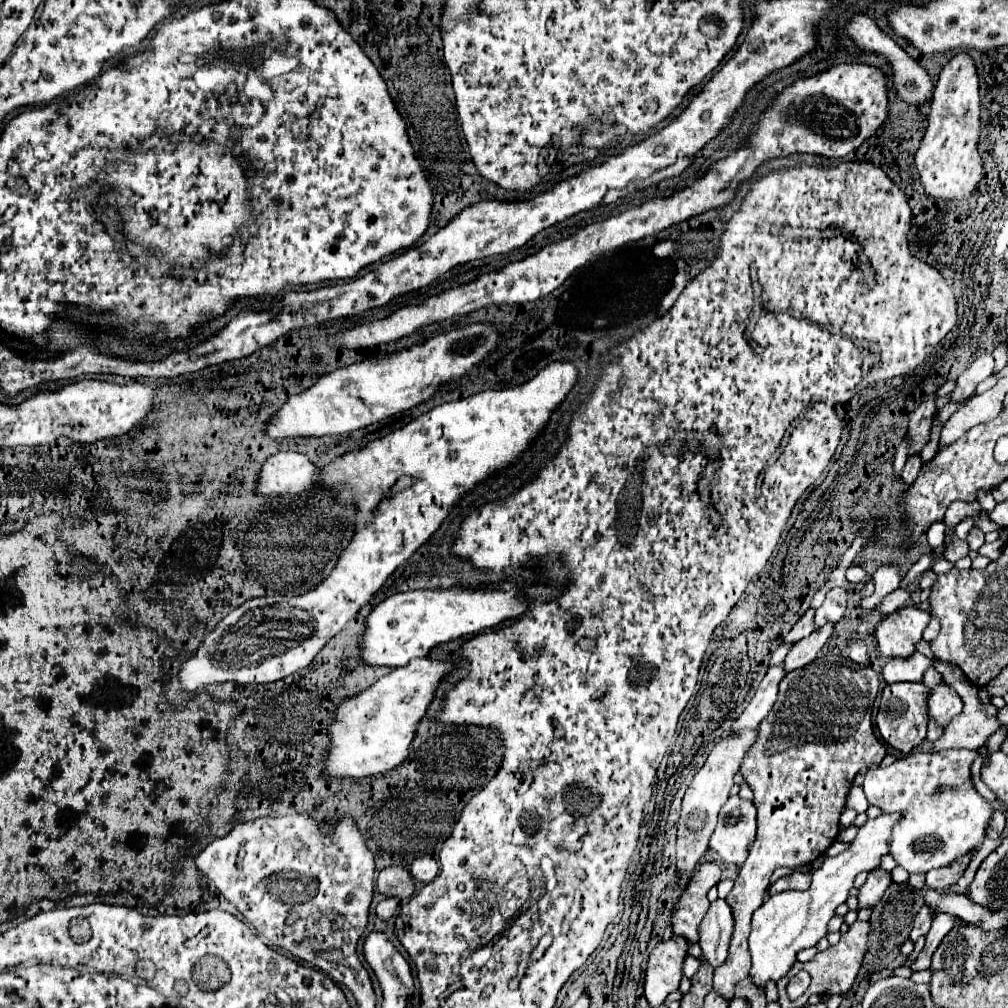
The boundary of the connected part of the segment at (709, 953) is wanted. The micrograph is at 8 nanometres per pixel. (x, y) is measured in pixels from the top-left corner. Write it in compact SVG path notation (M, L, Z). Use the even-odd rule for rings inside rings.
M716 898L702 924L700 924L700 946L702 946L702 956L704 960L716 970L724 964L724 958L728 956L728 938L732 938L732 908L728 906L726 900Z

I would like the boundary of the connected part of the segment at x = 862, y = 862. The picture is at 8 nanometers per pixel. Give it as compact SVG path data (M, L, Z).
M882 814L876 820L866 820L858 836L852 840L850 850L824 860L824 864L814 870L812 876L812 886L804 892L788 890L770 896L756 912L752 918L752 932L748 938L750 952L752 952L752 968L750 976L754 978L754 984L766 986L768 980L778 980L784 976L790 966L796 962L796 954L804 948L816 946L822 936L826 936L826 924L834 916L834 910L846 902L848 892L852 888L854 876L862 870L872 870L878 868L880 856L888 854L888 838L892 832L892 826L900 814Z

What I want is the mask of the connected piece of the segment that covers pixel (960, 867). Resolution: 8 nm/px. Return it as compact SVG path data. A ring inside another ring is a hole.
M966 854L964 858L944 866L944 868L938 868L938 870L930 870L926 874L926 888L932 888L932 890L938 890L938 892L944 892L946 888L950 888L952 884L958 882L958 878L964 874L968 862L970 862L972 854Z

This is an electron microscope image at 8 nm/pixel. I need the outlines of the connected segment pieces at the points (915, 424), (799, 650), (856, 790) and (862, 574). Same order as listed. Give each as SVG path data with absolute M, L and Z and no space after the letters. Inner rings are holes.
M936 392L934 394L928 394L920 402L920 406L910 414L910 426L908 426L910 440L912 440L910 456L914 452L920 452L922 446L930 440L930 422L932 422L934 410L936 410Z
M826 624L826 626L818 628L818 630L814 630L808 638L796 642L790 648L790 652L788 652L786 660L784 660L784 670L792 672L796 668L802 668L802 666L810 664L816 658L816 654L820 652L820 648L826 644L830 634L832 634L832 624Z
M852 786L850 788L850 794L846 798L846 806L856 810L856 812L866 812L868 810L868 800L866 800L866 796L864 796L860 786Z
M850 566L848 570L846 570L846 580L848 582L868 582L870 580L870 574L862 568L862 566Z

